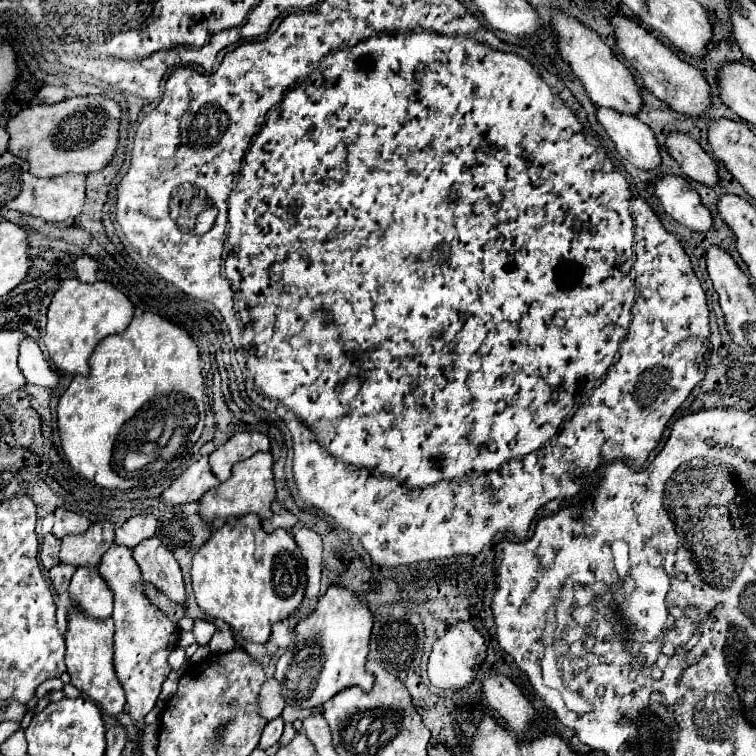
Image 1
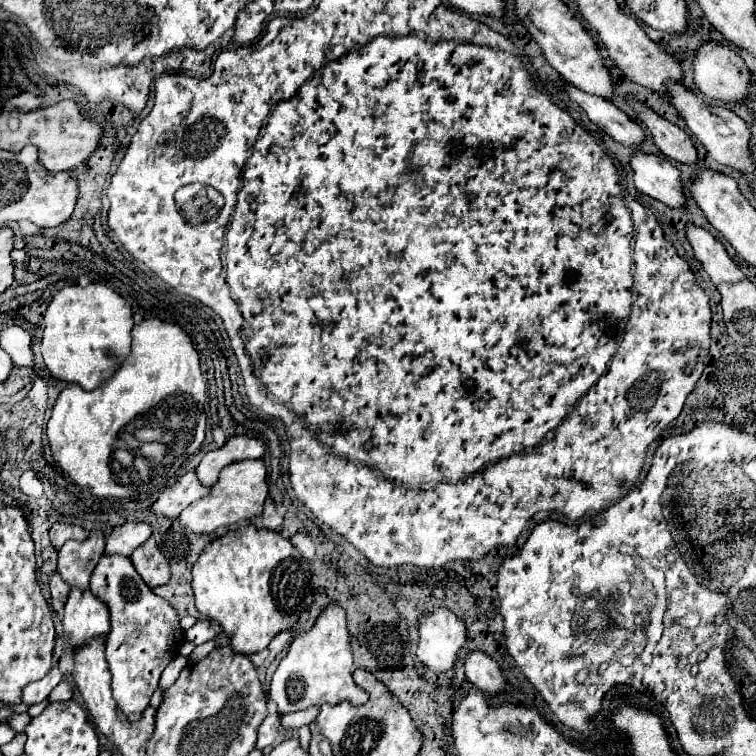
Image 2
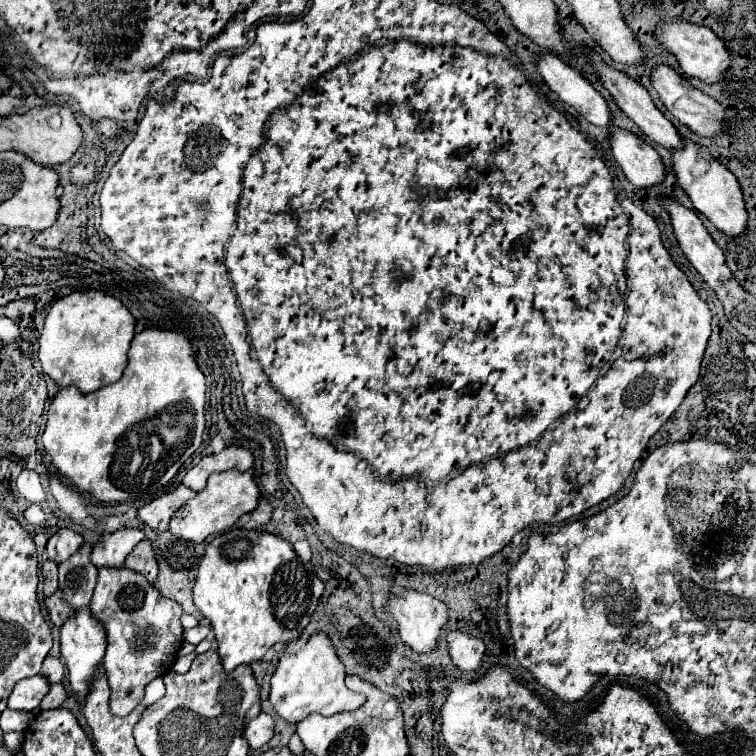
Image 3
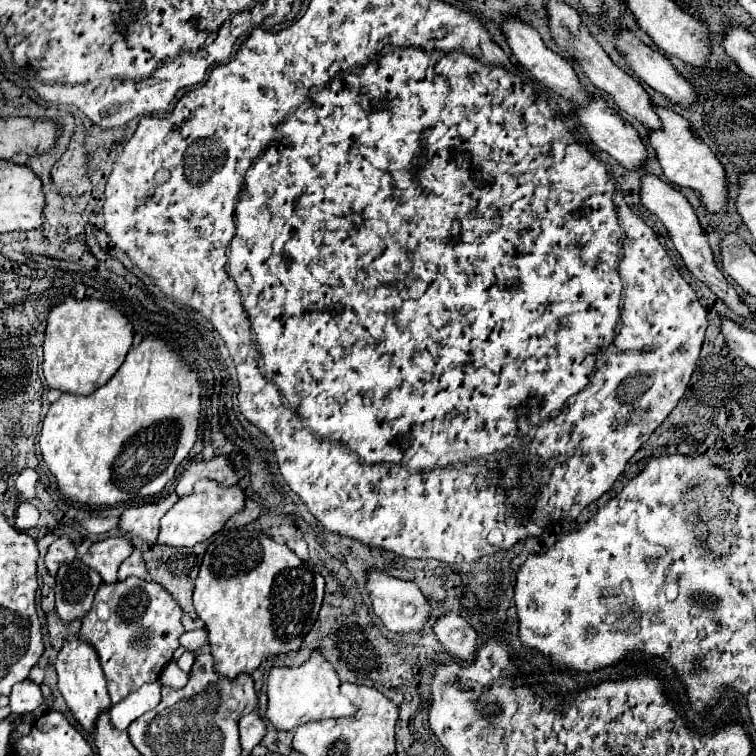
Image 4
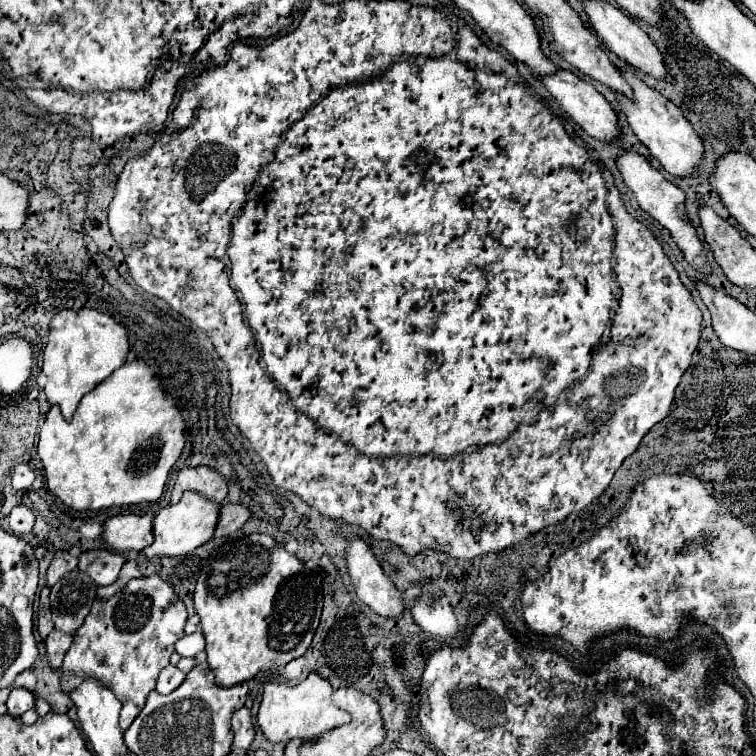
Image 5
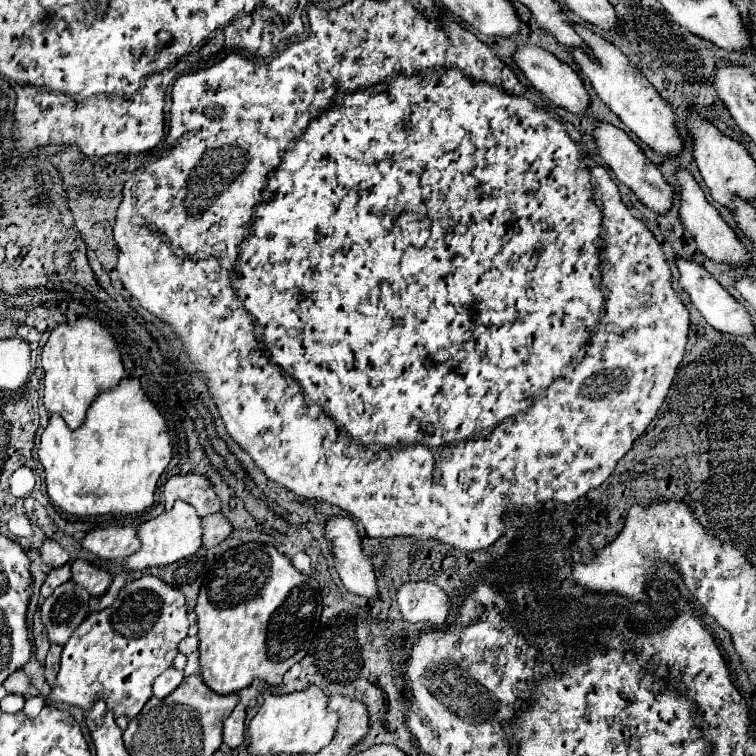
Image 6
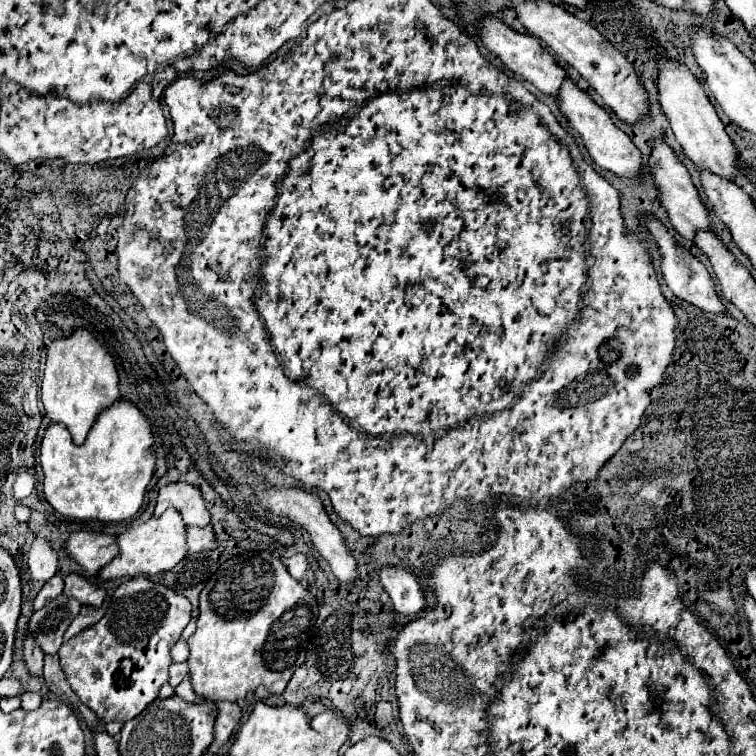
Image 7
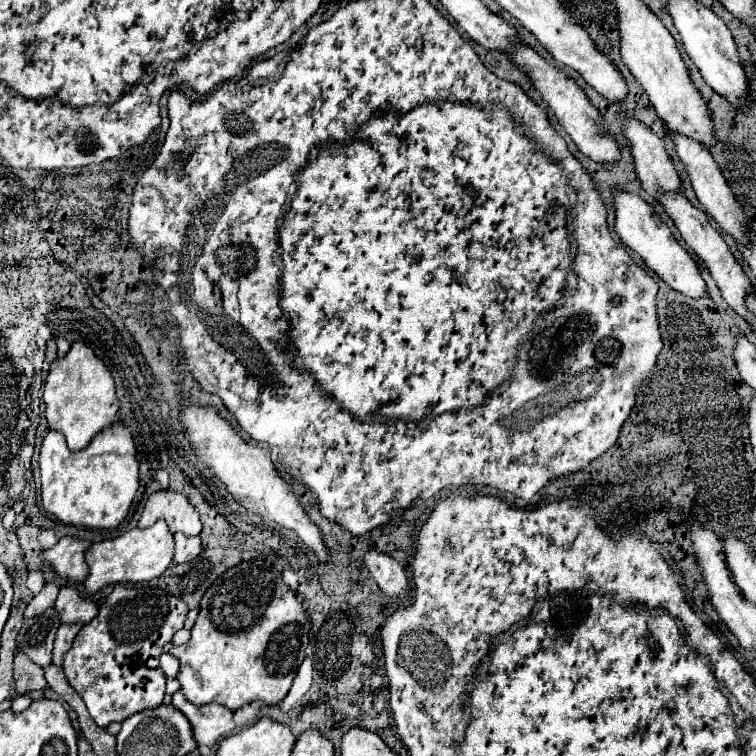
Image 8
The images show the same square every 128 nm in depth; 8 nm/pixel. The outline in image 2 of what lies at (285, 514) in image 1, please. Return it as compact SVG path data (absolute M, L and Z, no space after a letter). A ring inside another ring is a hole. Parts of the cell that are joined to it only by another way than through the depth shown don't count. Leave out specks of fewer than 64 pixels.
M266 498L266 502L264 502L264 512L262 512L260 516L254 516L252 522L254 522L258 528L280 530L280 526L282 526L282 516L278 514L272 498Z

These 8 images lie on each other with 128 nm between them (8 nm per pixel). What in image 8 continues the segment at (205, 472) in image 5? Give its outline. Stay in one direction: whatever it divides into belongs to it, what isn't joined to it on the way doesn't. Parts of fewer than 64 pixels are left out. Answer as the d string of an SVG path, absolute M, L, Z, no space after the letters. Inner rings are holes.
M154 492L146 500L138 528L148 528L158 520L164 520L172 534L182 532L186 536L196 536L202 530L200 518L188 498L176 492Z

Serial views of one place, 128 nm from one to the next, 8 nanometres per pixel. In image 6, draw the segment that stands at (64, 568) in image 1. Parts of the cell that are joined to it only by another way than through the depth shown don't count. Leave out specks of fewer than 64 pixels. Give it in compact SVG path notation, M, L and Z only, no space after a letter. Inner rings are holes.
M50 646L46 656L46 682L50 686L54 686L56 674L60 670L60 652L62 652L62 646Z

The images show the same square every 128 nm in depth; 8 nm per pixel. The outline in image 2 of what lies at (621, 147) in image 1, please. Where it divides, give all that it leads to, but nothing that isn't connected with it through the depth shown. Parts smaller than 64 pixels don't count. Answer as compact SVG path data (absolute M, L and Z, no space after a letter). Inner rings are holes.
M564 82L564 92L568 94L568 98L572 102L576 102L580 108L584 108L584 112L588 114L588 118L602 128L608 136L612 136L616 142L622 142L630 148L638 148L638 144L644 138L642 128L628 118L622 110L618 110L610 100L602 98L602 96L592 96L568 82Z

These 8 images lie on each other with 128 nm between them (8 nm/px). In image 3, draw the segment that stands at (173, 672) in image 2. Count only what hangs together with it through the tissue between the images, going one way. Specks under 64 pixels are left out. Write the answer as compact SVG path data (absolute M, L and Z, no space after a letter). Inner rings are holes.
M156 678L156 680L152 680L150 684L146 684L144 696L142 696L140 704L144 704L144 706L148 708L148 706L152 706L154 702L158 702L160 696L164 696L164 682L162 682L162 678Z

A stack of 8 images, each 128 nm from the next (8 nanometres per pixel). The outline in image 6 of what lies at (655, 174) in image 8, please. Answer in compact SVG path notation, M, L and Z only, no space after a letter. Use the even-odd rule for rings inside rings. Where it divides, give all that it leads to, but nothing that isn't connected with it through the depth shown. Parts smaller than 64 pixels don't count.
M684 168L676 170L674 178L678 180L682 192L680 192L680 210L678 210L678 216L680 216L680 222L684 226L684 230L692 236L692 240L698 244L698 250L708 256L710 260L714 262L730 262L730 264L744 264L748 262L748 252L744 248L744 244L736 238L736 234L732 232L732 228L720 218L718 210L706 200L700 184L692 178L692 174Z

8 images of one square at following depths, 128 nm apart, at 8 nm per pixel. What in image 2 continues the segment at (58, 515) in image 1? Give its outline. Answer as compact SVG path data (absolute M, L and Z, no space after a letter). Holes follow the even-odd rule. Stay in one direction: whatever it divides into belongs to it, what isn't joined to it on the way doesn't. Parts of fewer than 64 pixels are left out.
M58 522L50 528L50 542L52 542L54 550L60 550L68 540L78 540L78 542L86 540L84 528L74 526L74 524L62 524L62 522Z

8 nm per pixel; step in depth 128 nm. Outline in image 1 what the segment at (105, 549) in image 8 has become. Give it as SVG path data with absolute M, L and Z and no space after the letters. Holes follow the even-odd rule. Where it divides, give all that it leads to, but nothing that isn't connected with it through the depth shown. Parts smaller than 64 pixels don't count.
M260 452L242 462L236 462L232 466L232 476L226 482L222 482L218 488L208 490L196 504L196 510L206 524L212 524L214 520L226 522L228 518L240 518L246 514L270 518L272 516L270 504L274 498L276 498L276 490L274 490L274 476L272 476L272 454Z

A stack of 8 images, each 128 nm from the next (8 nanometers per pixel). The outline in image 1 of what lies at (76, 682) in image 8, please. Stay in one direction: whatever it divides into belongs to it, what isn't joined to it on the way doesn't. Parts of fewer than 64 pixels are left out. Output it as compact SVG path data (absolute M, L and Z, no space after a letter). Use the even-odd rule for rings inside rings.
M112 544L108 552L102 556L98 572L108 584L108 588L114 592L114 614L112 614L112 620L116 624L114 668L126 692L126 702L130 708L128 712L132 720L138 722L138 728L134 734L134 740L136 740L136 736L140 734L140 728L144 728L142 724L144 716L154 708L160 694L160 686L170 674L168 656L178 646L178 632L176 632L178 626L164 612L160 612L160 608L152 606L152 602L144 594L144 580L132 558L130 548Z

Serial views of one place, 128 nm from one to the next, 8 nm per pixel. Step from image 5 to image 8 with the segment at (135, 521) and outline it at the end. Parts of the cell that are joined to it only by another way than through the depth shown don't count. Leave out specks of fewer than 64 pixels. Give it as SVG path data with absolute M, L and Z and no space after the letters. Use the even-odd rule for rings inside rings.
M64 536L58 540L58 544L50 550L44 550L40 554L42 562L48 562L50 570L68 582L82 582L86 576L86 560L84 552L90 546L86 540L78 540L72 536Z

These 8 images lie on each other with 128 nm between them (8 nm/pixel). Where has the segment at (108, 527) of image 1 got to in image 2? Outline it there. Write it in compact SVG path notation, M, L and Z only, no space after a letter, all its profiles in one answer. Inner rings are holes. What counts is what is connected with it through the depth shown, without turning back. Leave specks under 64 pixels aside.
M90 532L84 542L70 540L58 552L58 574L70 588L88 590L92 570L104 554L102 532Z

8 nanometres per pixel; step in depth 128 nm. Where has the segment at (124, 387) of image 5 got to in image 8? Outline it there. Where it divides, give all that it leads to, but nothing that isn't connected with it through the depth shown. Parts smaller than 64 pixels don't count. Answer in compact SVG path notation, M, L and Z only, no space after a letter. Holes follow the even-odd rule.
M122 422L100 432L84 452L68 452L60 432L50 430L40 448L42 506L64 524L114 530L126 518L138 490L138 460L132 434Z

